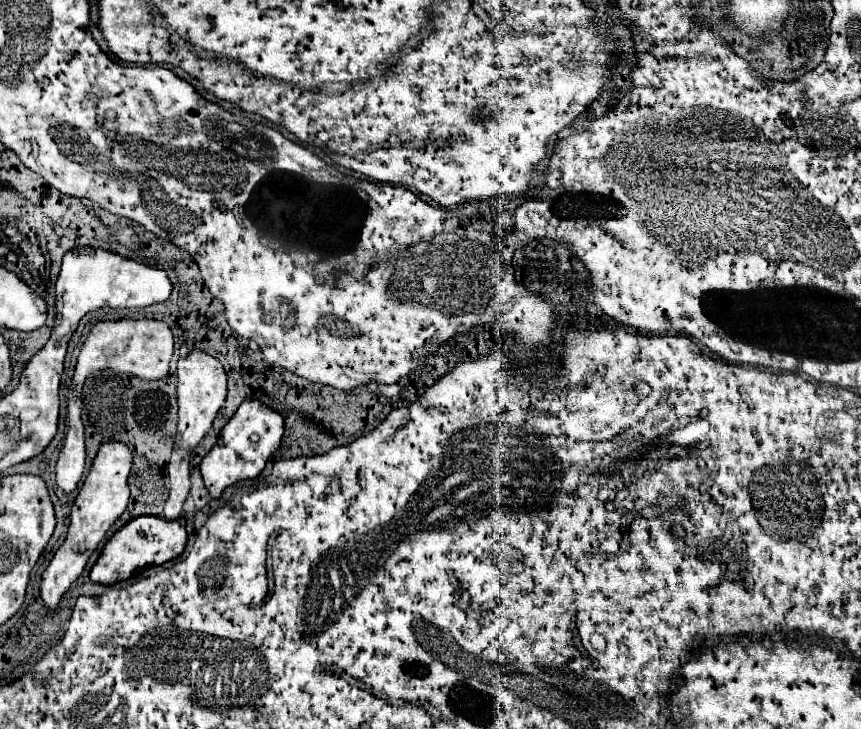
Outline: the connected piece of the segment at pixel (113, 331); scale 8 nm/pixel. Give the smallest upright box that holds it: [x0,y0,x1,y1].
[71,318,174,392]

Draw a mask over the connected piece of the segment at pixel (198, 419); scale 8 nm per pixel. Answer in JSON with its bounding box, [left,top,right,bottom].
[164,350,226,520]

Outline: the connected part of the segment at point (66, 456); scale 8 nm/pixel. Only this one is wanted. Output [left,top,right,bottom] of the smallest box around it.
[56,398,86,494]

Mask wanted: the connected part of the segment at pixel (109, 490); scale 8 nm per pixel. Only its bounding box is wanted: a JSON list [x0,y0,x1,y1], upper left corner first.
[40,442,132,612]

